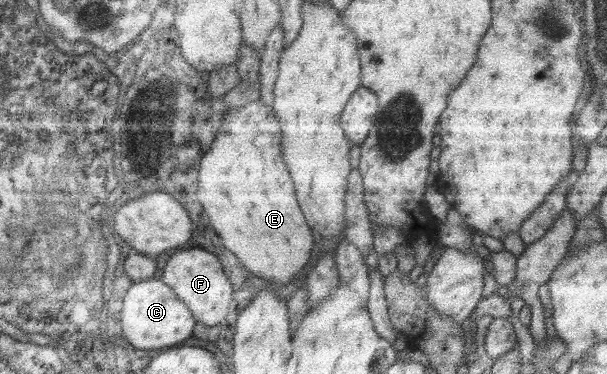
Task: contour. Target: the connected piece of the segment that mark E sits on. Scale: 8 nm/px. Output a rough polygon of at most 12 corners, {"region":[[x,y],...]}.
{"region":[[273,109],[226,111],[197,202],[255,276],[289,282],[313,244]]}

